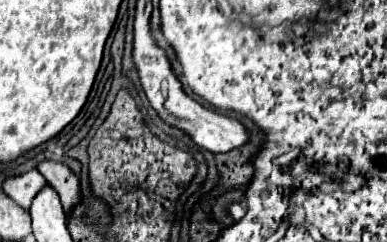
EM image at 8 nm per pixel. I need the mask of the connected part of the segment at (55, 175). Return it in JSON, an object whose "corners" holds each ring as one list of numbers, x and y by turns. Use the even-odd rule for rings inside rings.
{"corners":[[42,161,38,163,38,171,58,191,64,211,70,213,74,203,80,201,80,183,78,177,72,173,72,169,58,161]]}

